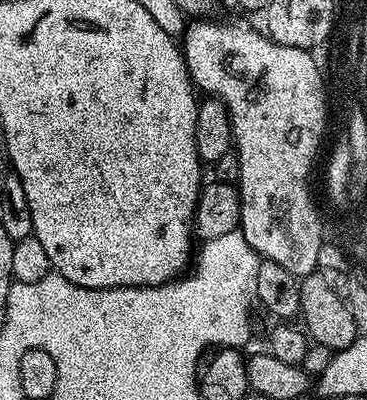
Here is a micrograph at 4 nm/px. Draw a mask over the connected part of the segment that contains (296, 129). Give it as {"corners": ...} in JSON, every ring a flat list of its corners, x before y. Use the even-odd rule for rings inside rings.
{"corners":[[193,20,182,34,182,52,193,86,209,98,219,98,228,107,234,152,240,164,238,228,261,258,282,263,282,267,291,273,307,275,308,261,318,259,316,231,322,225,322,213,318,210,308,213,308,189,300,189,300,173,309,173,308,149,316,145,320,113,330,113,324,95,323,73,312,69,314,62,304,57,304,49,280,45,261,30,260,34,256,29,236,29,232,21,216,20],[220,41,224,41,224,49,230,56,244,64,244,74,240,78,231,77,220,66]]}

